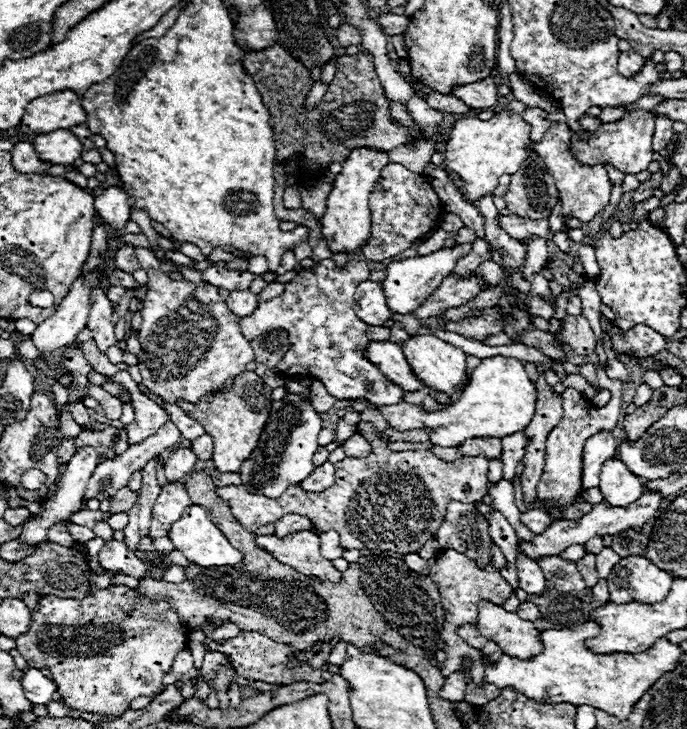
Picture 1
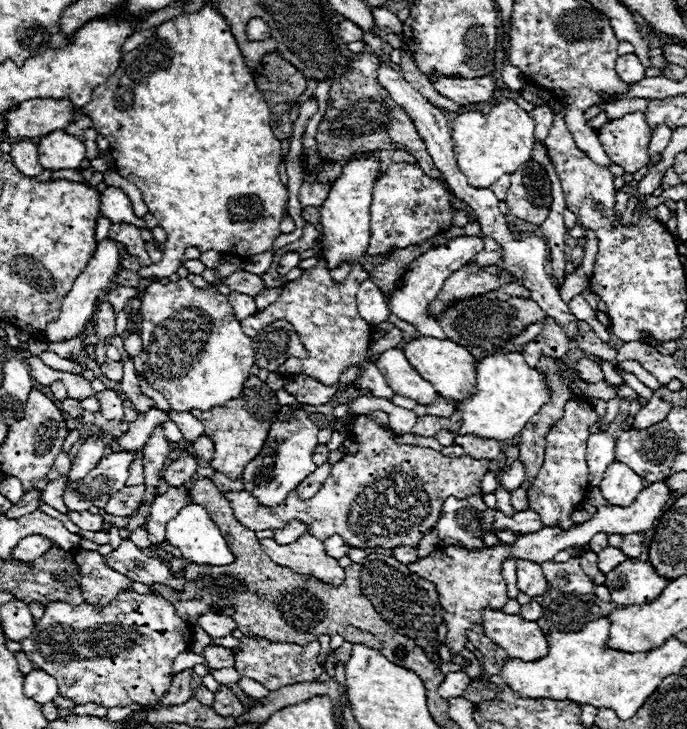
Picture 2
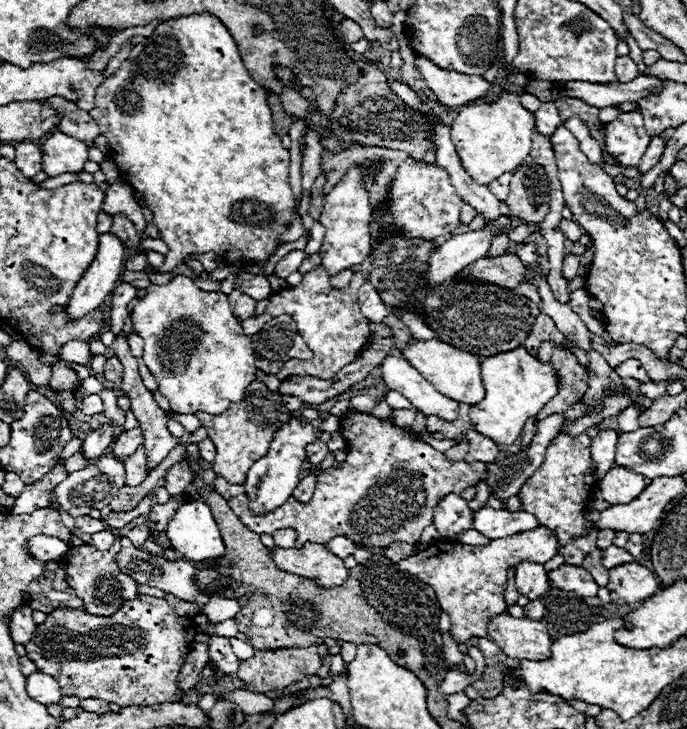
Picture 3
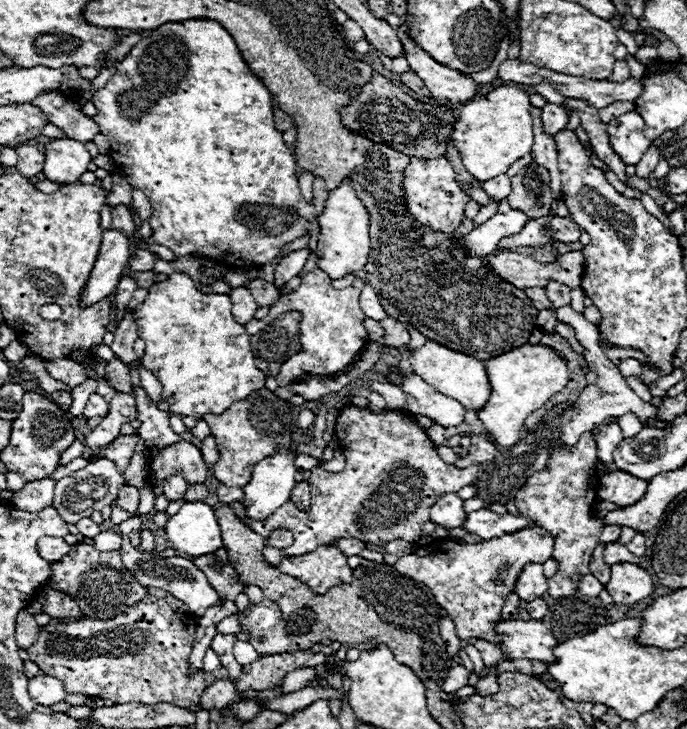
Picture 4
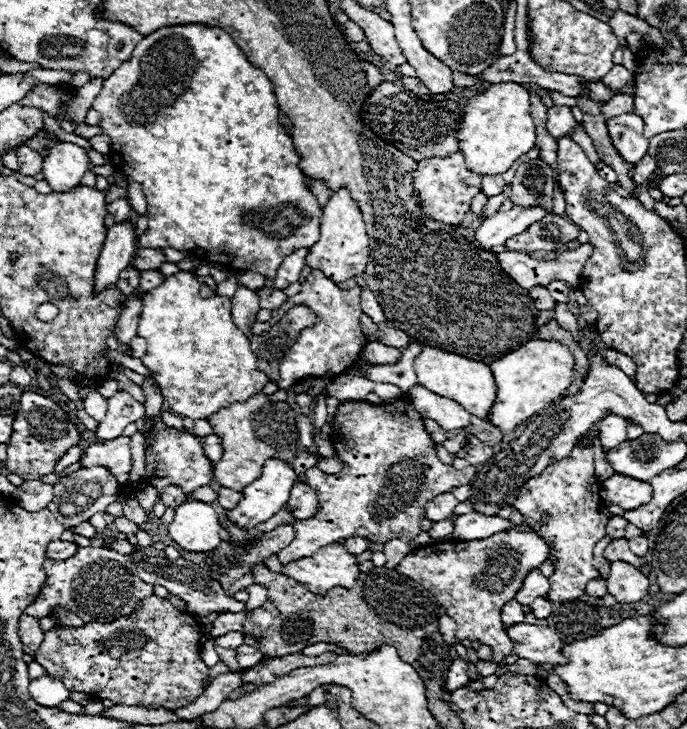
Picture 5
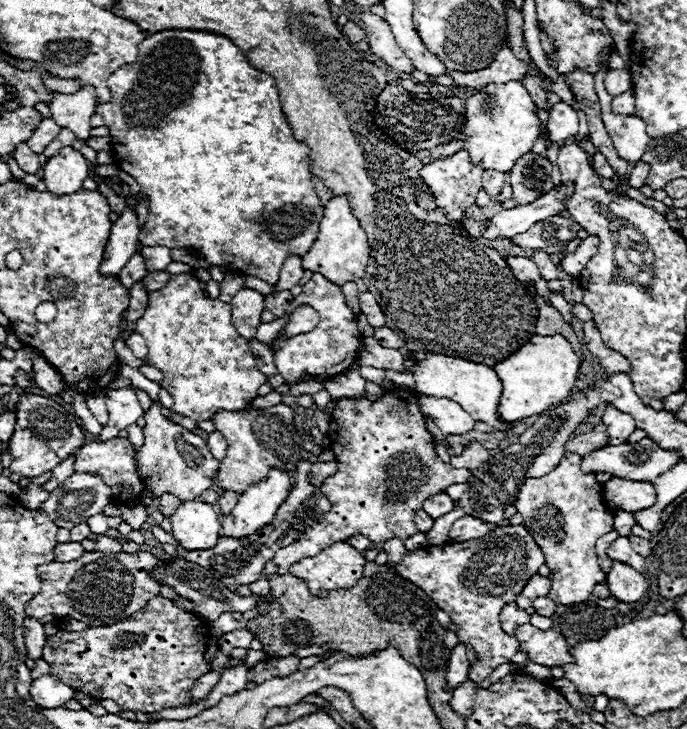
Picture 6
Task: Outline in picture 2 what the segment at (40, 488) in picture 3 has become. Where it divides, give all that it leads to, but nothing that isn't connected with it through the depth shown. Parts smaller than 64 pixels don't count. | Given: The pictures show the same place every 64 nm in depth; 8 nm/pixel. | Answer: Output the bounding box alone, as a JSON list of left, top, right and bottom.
[6,452,70,518]

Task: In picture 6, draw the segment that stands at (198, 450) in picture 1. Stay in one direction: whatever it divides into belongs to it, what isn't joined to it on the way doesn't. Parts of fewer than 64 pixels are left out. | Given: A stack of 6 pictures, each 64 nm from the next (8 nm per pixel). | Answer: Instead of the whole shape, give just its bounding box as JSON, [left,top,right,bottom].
[206,432,228,458]

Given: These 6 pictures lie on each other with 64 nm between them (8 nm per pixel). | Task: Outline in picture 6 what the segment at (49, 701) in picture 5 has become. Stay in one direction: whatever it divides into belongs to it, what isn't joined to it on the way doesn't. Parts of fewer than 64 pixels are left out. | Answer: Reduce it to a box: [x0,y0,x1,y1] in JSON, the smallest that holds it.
[30,676,76,708]

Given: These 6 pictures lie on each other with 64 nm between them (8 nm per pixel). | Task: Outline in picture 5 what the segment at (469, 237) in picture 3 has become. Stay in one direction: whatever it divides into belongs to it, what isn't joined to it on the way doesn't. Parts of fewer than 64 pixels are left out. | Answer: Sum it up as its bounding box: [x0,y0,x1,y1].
[476,206,548,250]

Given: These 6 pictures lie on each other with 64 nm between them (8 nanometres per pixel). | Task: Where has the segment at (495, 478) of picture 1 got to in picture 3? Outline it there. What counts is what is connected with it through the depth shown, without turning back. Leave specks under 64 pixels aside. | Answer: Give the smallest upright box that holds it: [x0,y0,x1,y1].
[468,481,490,511]

